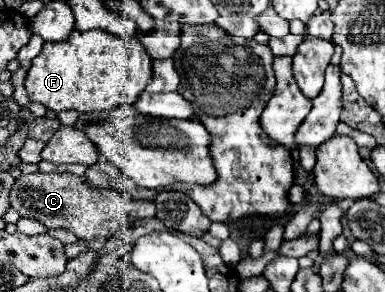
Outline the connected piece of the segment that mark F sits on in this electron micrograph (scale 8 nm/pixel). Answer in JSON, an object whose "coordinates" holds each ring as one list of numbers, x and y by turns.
{"coordinates":[[73,30,61,42,45,42,39,56,33,58,25,78,25,90,31,102,39,102,53,112,77,110,113,110,121,104,133,104,141,90,145,90,151,76,153,60,143,44,135,40,121,40,121,36,103,30]]}

